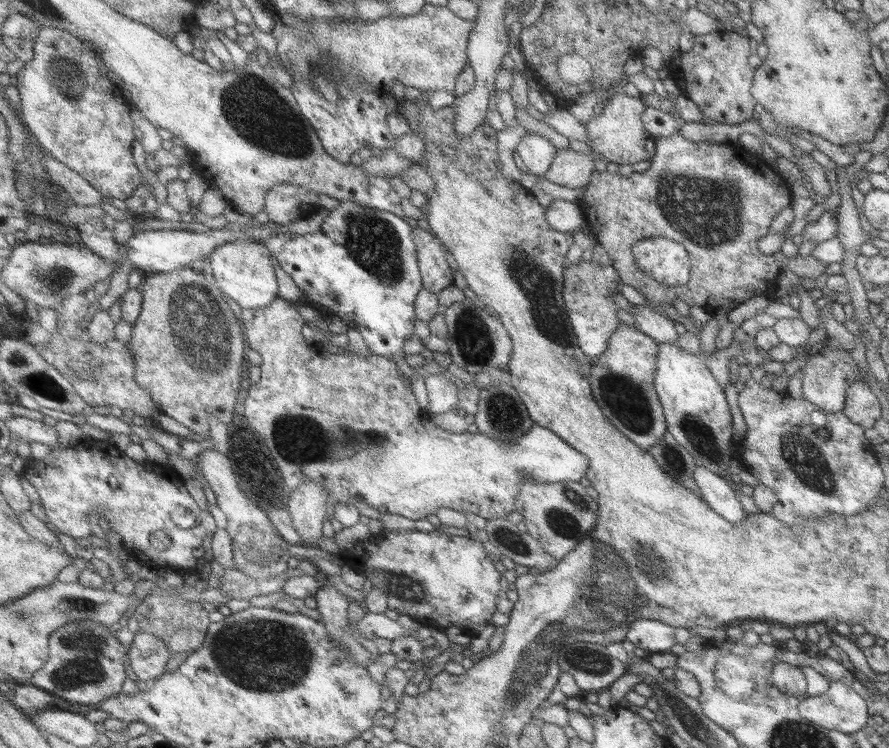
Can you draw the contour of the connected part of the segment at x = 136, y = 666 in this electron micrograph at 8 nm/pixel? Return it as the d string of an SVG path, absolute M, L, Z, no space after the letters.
M142 630L136 634L129 650L132 669L149 685L165 676L173 659L170 645L164 639Z

